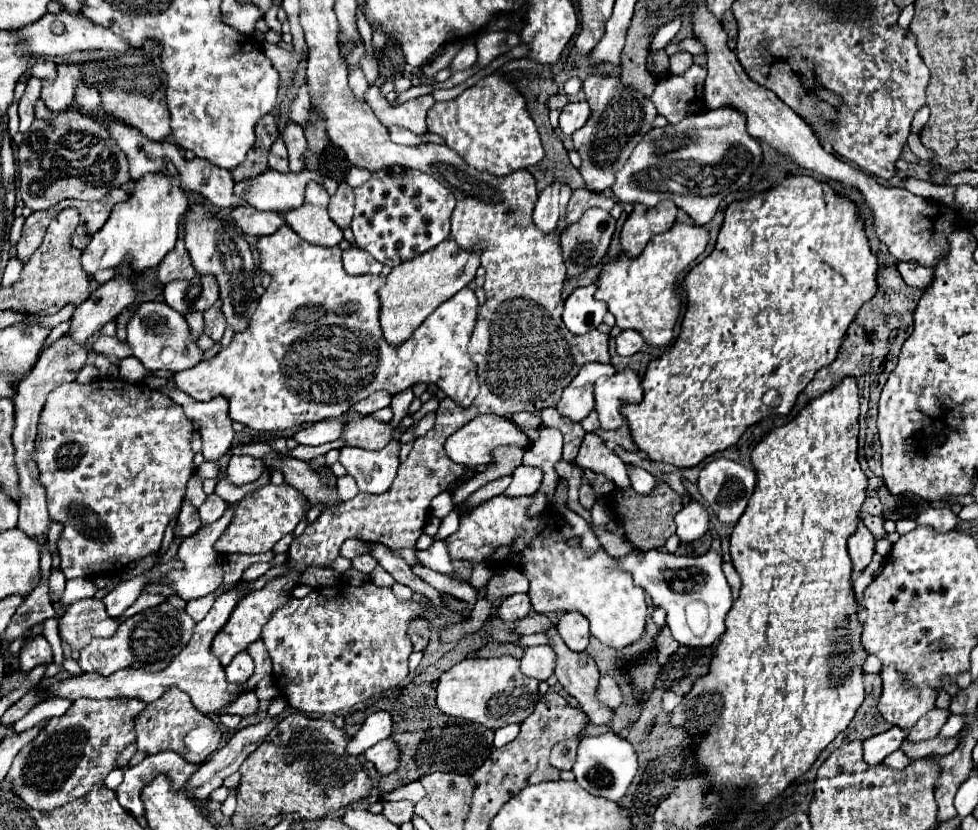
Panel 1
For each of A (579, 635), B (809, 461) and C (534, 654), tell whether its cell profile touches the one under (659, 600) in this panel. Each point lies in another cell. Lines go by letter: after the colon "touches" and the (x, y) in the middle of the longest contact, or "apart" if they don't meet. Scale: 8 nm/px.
A: apart
B: touches (724, 619)
C: apart

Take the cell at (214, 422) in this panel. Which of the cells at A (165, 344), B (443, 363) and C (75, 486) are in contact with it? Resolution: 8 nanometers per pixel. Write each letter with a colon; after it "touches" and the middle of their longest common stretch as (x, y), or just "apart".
A: apart
B: touches (209, 400)
C: touches (182, 407)

